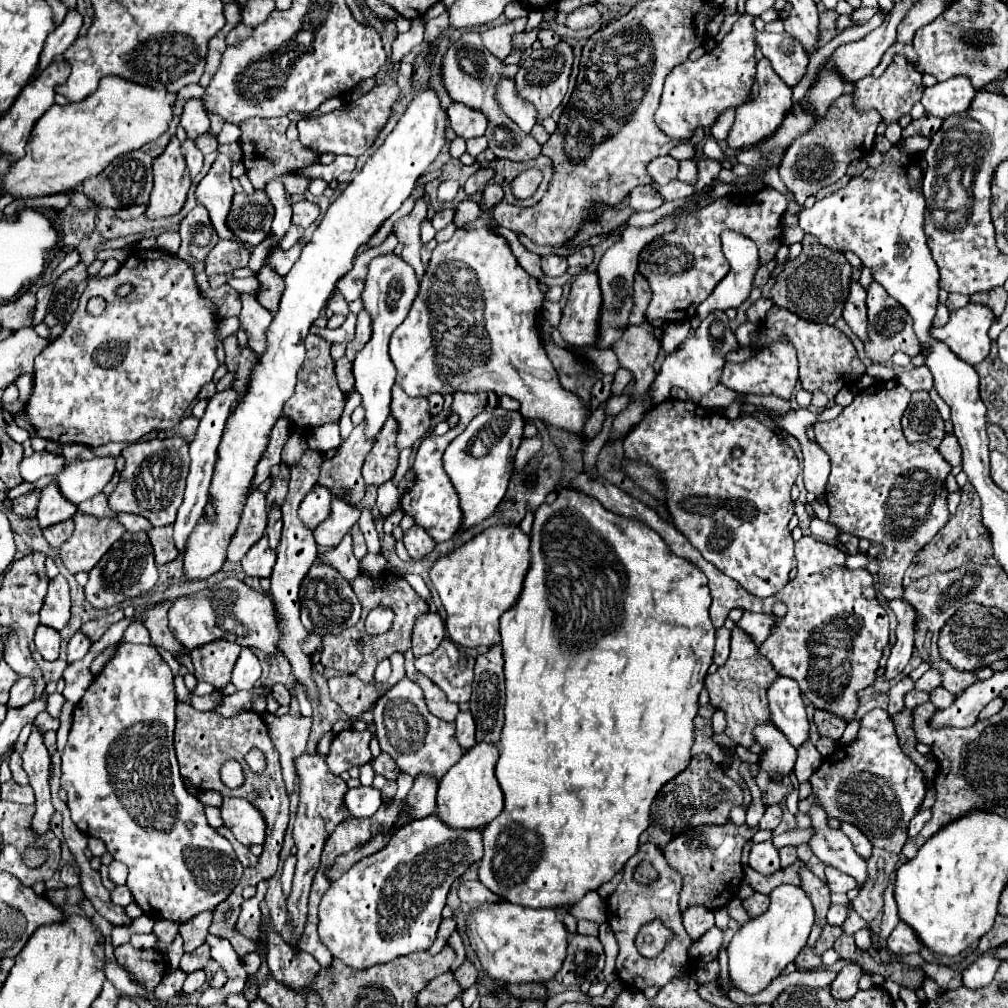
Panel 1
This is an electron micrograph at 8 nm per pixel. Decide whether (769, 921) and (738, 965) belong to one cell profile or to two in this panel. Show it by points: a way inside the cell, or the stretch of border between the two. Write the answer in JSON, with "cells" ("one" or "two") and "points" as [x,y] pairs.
{"cells":"one","points":[[751,943]]}

